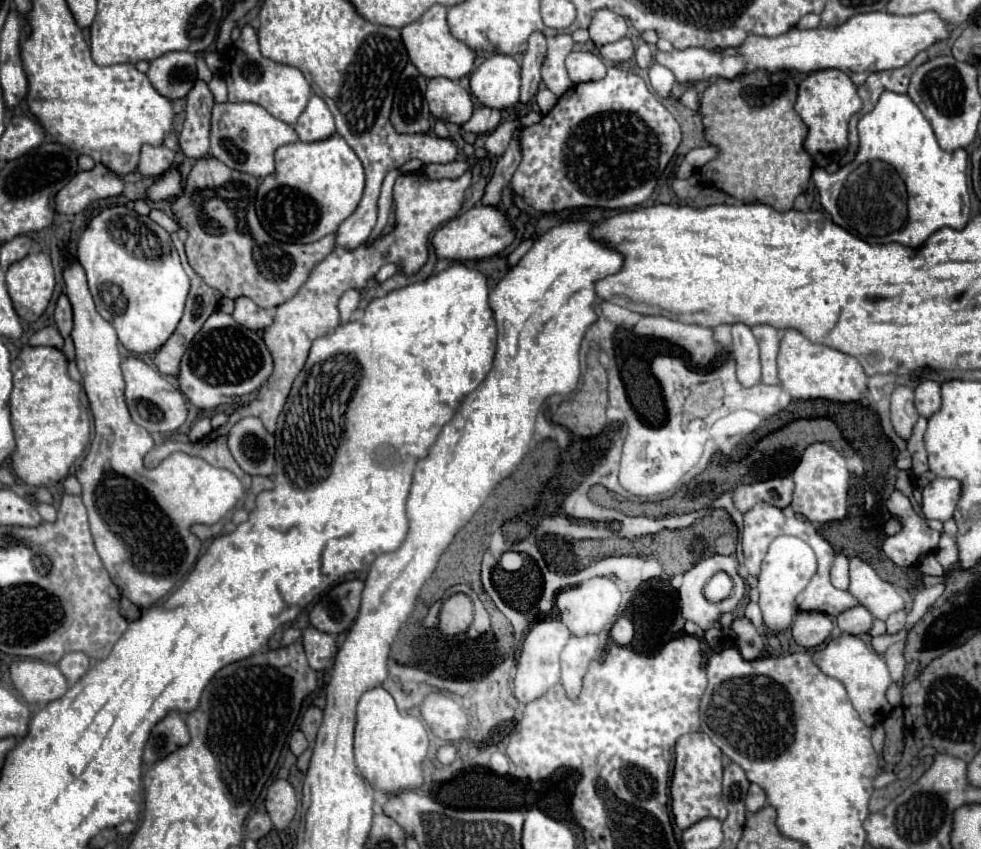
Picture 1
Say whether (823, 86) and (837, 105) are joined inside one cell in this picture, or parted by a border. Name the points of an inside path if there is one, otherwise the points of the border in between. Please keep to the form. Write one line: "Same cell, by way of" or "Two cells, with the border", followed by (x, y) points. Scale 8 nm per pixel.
Same cell, by way of (830, 96)

